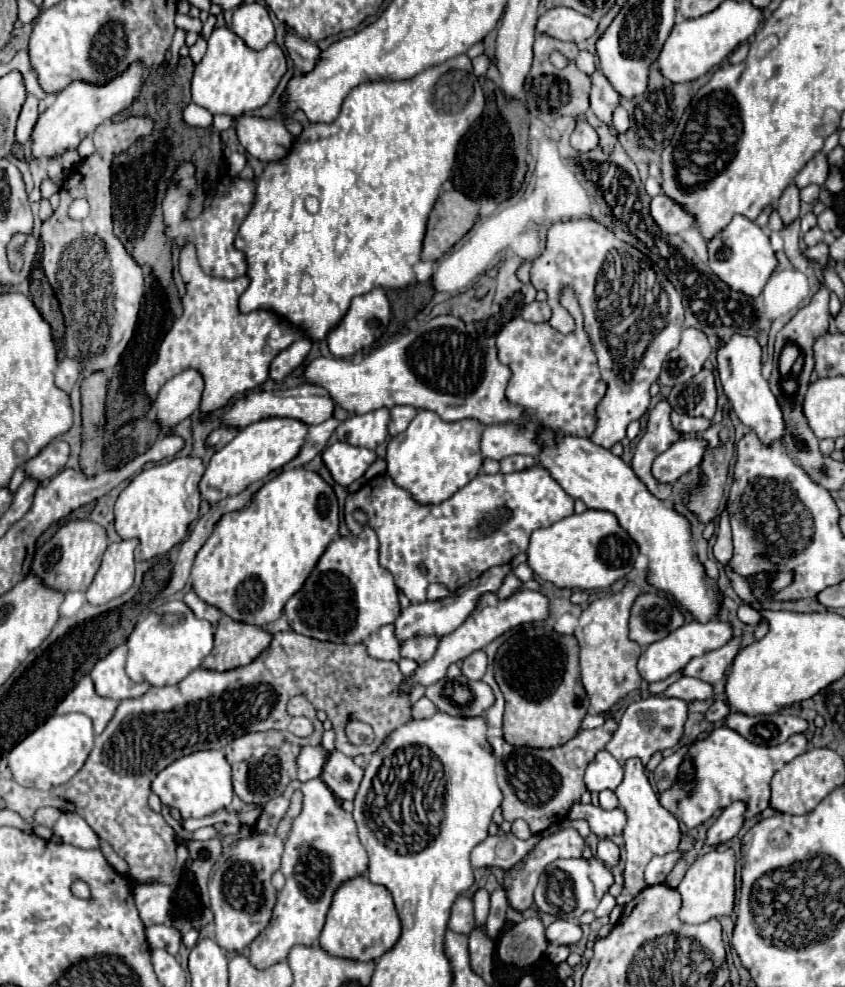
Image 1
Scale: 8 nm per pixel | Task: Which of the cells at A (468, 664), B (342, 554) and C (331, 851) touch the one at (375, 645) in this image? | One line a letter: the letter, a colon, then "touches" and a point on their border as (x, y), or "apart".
A: apart
B: touches (376, 630)
C: apart

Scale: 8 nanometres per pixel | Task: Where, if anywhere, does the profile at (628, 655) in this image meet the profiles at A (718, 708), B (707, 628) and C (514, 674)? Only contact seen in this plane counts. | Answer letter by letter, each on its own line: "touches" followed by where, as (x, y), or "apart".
A: apart
B: touches (636, 664)
C: touches (580, 673)

